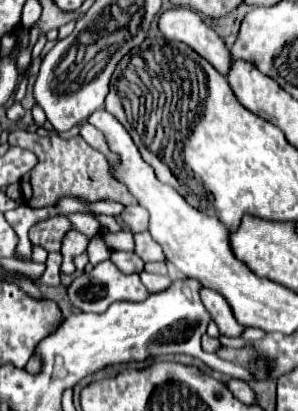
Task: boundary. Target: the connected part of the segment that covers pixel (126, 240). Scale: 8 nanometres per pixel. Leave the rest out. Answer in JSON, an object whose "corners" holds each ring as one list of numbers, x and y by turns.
{"corners":[[101,228,101,236,103,236,103,240,107,242,107,246,111,250,129,250,129,252,133,252,133,234,131,232,125,230,125,232,113,234,107,228]]}

